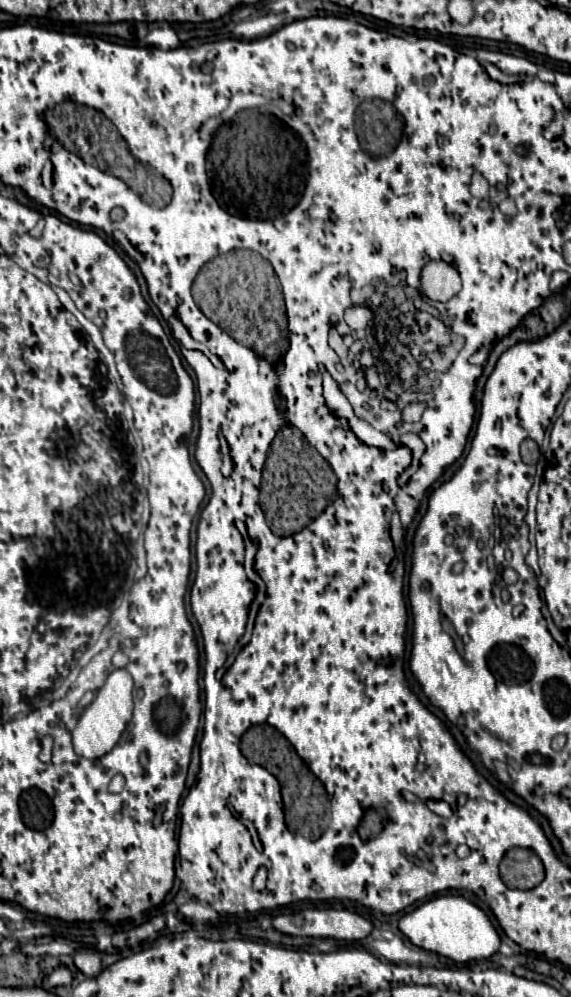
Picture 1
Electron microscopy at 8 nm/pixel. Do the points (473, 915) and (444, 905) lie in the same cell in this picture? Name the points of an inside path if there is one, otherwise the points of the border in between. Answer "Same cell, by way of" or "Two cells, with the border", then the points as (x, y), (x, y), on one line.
Same cell, by way of (456, 913)

